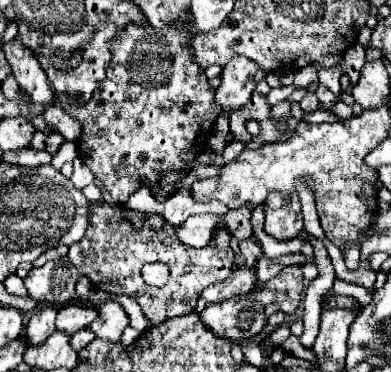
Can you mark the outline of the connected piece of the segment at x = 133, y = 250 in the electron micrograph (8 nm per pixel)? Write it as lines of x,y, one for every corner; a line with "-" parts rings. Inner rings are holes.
91,202
89,228
83,240
69,246
67,256
77,270
93,282
93,288
135,298
149,318
149,300
197,300
203,288
223,282
233,272
233,250
229,238
231,234
227,226
217,224
215,236
205,248
191,248
177,240
175,226
167,224
161,216
133,212
123,206
97,206
-
155,260
165,262
171,270
169,282
163,288
147,286
141,278
143,264

